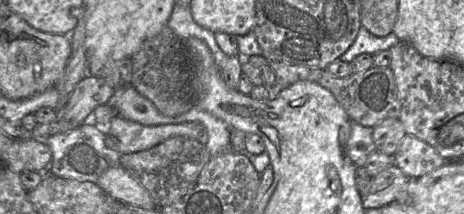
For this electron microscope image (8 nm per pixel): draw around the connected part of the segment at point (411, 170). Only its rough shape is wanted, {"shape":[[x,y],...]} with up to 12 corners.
{"shape":[[406,134],[394,163],[418,178],[447,162],[431,145]]}

